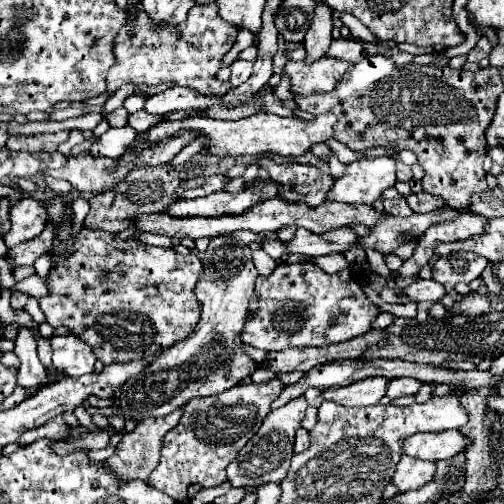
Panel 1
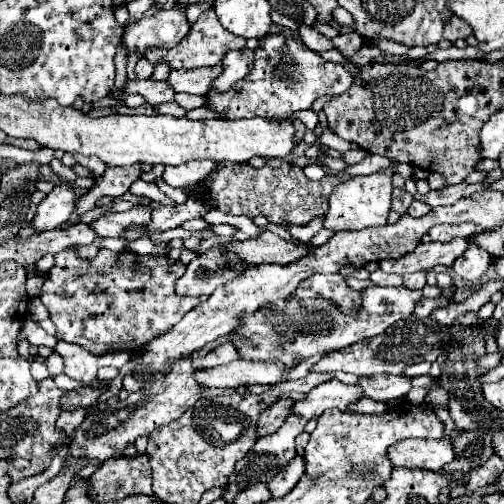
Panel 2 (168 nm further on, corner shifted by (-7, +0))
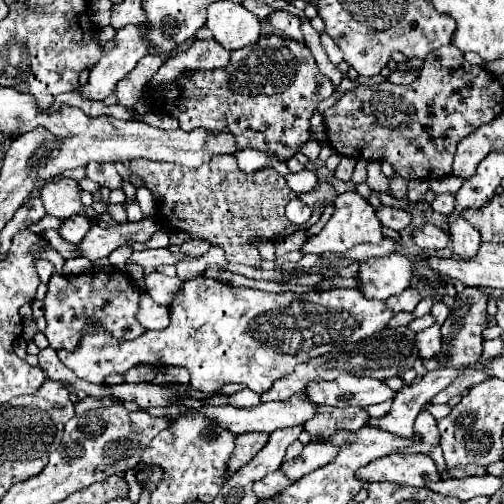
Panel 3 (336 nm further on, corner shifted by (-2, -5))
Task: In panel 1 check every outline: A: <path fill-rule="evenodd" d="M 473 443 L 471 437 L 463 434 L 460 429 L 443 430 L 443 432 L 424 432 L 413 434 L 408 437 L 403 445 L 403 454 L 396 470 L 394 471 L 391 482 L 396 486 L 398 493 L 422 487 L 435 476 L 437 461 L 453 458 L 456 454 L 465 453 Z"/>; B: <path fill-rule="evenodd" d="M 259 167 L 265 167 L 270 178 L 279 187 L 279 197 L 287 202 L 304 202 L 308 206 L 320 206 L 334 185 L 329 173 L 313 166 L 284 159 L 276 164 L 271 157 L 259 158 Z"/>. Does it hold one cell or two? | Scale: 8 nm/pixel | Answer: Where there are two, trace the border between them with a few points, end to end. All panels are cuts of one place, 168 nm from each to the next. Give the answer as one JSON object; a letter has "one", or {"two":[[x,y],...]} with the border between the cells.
{"A":{"two":[[403,454],[406,453],[414,457],[436,461]]},"B":"one"}

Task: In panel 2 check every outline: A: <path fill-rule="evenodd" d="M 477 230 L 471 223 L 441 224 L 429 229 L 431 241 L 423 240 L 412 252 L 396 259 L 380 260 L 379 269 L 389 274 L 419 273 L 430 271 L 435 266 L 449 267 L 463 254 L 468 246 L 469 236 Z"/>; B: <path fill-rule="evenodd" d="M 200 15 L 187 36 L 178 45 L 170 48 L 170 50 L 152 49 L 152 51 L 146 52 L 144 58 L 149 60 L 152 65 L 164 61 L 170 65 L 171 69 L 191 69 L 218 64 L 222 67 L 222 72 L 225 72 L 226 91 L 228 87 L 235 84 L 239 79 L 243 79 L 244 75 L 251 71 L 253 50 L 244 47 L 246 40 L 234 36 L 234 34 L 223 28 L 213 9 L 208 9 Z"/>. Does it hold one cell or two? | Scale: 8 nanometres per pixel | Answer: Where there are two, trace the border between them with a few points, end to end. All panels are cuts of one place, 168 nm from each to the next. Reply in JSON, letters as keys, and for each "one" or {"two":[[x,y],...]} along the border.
{"A":{"two":[[468,240],[465,237],[456,237],[443,242],[431,241]]},"B":{"two":[[244,47],[229,49],[222,56],[220,64]]}}

